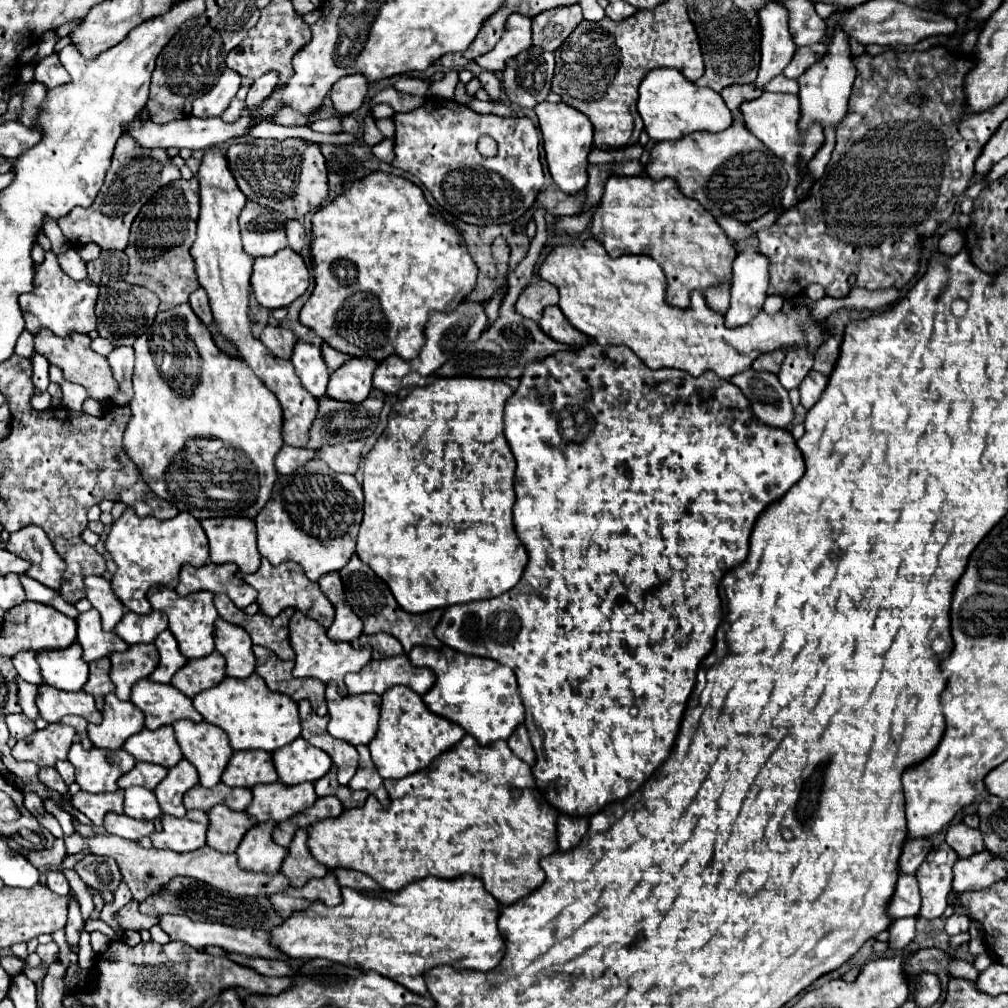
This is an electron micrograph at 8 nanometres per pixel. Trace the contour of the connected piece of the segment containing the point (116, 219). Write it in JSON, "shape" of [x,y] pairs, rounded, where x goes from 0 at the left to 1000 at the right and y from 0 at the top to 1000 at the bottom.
{"shape":[[[122,134],[114,146],[110,166],[100,189],[94,195],[94,201],[86,207],[72,207],[72,211],[59,217],[59,225],[63,233],[74,243],[96,241],[104,249],[122,249],[126,245],[130,221],[136,215],[138,207],[156,188],[178,176],[180,172],[170,162],[164,148],[144,148],[130,134]]]}

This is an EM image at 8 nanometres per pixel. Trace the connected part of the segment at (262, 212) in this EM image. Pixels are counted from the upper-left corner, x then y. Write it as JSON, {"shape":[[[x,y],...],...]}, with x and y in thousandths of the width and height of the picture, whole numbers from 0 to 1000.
{"shape":[[[245,199],[237,213],[241,247],[247,255],[273,253],[277,247],[285,245],[285,235],[281,235],[281,223],[285,215],[263,207],[253,199]]]}

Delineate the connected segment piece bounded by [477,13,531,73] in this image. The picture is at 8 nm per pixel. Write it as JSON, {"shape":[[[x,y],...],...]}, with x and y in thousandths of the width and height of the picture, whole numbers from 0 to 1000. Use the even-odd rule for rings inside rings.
{"shape":[[[507,13],[503,19],[499,37],[491,45],[491,49],[487,49],[487,53],[473,57],[473,64],[483,70],[495,72],[499,70],[499,64],[503,59],[515,55],[525,45],[527,45],[527,19],[517,13]]]}

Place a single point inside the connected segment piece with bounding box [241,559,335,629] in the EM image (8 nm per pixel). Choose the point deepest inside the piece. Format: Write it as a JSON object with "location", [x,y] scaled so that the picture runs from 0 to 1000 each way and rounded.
{"location":[276,581]}

